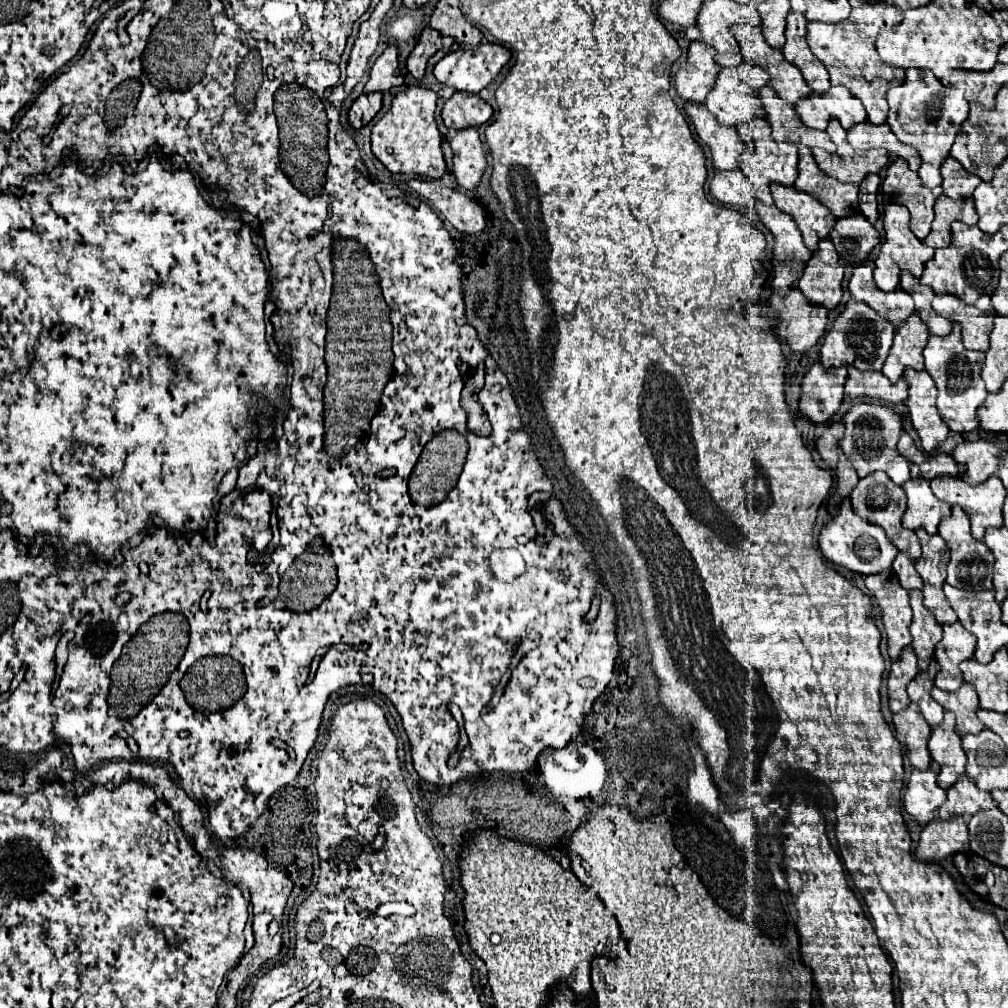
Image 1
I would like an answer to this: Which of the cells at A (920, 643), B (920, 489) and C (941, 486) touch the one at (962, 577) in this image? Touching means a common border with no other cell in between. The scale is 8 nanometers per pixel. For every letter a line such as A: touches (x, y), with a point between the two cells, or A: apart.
A: apart
B: touches (944, 519)
C: touches (969, 521)

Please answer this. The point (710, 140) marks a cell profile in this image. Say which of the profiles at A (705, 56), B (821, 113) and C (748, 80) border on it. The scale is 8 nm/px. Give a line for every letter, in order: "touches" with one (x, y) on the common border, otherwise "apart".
A: touches (694, 102)
B: apart
C: touches (717, 119)

